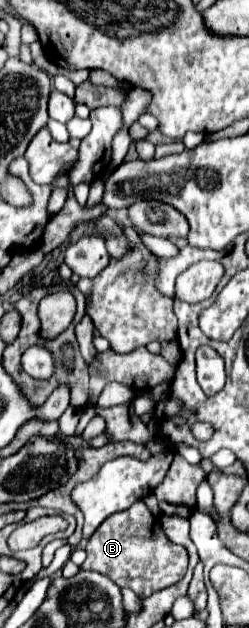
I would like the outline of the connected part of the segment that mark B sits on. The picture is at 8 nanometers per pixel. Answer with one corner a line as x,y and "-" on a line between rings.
142,500
98,526
86,544
86,560
80,568
100,572
118,586
132,588
140,598
146,598
160,590
160,584
174,584
174,570
188,570
188,550
166,538
160,520

